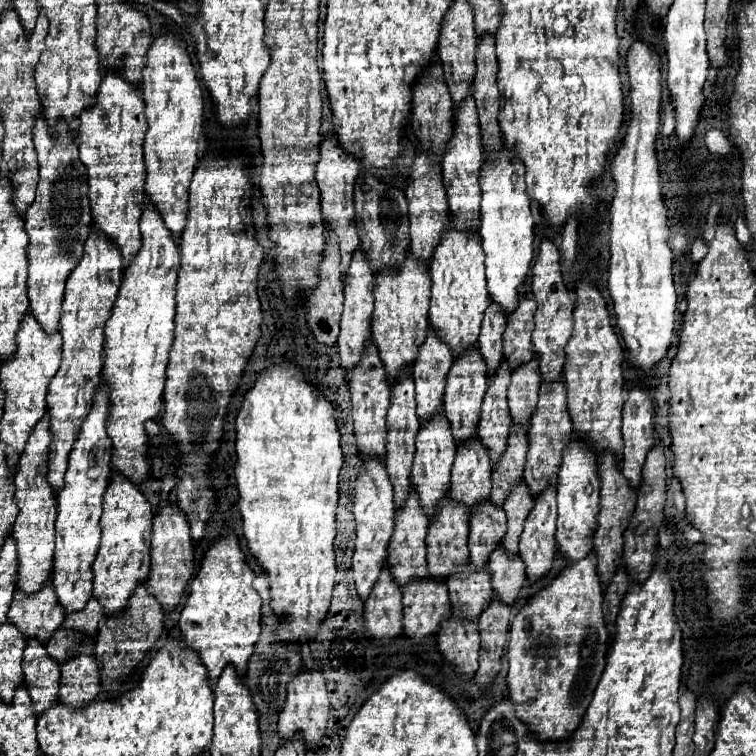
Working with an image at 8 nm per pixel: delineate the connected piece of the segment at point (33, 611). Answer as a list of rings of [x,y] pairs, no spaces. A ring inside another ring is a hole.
[[[46,583],[34,595],[16,591],[8,611],[8,621],[20,629],[24,639],[38,637],[42,643],[46,643],[64,621],[64,613],[56,601],[52,583]]]

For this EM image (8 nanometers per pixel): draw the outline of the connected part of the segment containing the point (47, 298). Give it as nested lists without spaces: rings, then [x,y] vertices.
[[[42,113],[34,121],[34,147],[40,163],[40,183],[36,187],[36,199],[26,211],[24,229],[28,233],[28,301],[30,313],[46,333],[60,331],[60,307],[66,287],[66,277],[70,277],[70,269],[78,265],[78,257],[82,257],[82,241],[90,235],[92,215],[88,201],[88,175],[86,167],[78,159],[78,147],[70,139],[66,125],[62,121],[56,123],[56,135],[52,135],[42,117]]]

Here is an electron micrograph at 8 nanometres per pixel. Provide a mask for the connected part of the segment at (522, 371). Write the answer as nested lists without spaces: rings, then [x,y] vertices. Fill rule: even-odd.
[[[532,359],[512,373],[512,383],[508,387],[508,407],[512,421],[526,425],[526,431],[530,427],[530,413],[534,413],[534,405],[538,403],[540,383],[542,379],[538,371],[538,359]]]

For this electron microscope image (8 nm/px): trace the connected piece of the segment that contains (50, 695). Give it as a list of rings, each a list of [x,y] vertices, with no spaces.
[[[36,639],[26,643],[24,651],[24,685],[32,697],[34,717],[46,709],[46,705],[54,705],[58,701],[58,687],[60,687],[60,669],[54,659],[48,657],[44,645]]]

